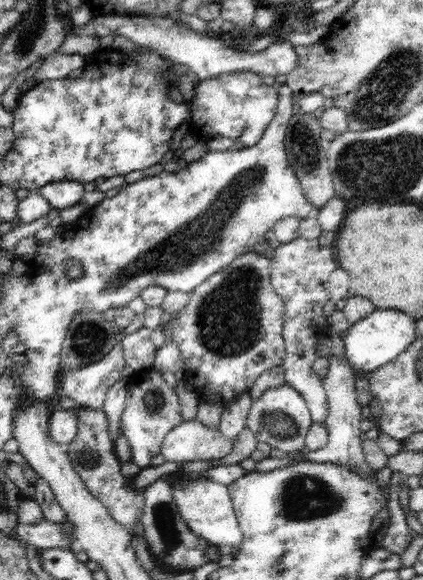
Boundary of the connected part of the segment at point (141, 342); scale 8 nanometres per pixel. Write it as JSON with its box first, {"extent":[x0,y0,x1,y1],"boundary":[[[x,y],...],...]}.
{"extent":[119,326,157,371],"boundary":[[[143,326],[130,334],[123,334],[119,340],[123,347],[125,364],[130,365],[135,371],[152,368],[157,349],[150,337],[152,330]]]}

